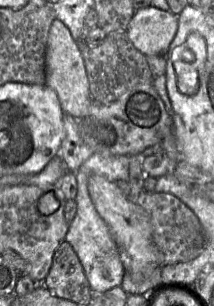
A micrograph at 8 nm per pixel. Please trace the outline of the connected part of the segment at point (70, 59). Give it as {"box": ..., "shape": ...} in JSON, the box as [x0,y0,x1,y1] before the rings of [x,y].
{"box":[46,18,91,119],"shape":[[[57,18],[51,24],[47,40],[46,85],[58,95],[63,112],[76,119],[87,115],[91,95],[83,56],[68,27]]]}

